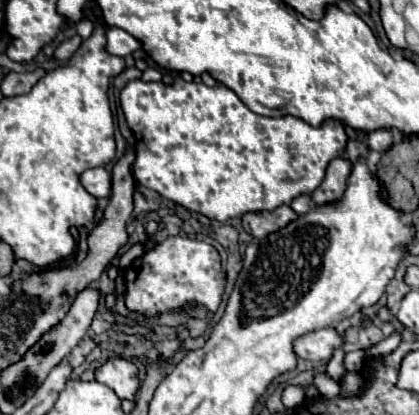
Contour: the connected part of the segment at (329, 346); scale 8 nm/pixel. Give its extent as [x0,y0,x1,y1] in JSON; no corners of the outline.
[293,327,341,361]

